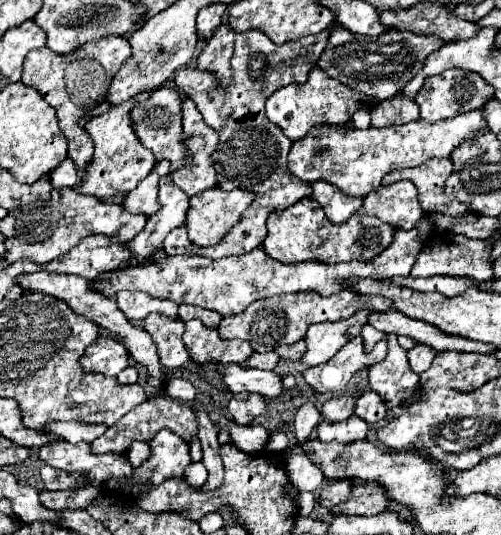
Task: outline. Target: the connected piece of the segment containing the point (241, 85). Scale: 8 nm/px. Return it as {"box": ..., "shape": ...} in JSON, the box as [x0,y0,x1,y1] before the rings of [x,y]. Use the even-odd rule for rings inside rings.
{"box":[165,22,337,260],"shape":[[[337,22],[327,26],[327,30],[323,30],[323,34],[307,36],[307,38],[301,38],[299,42],[287,42],[283,46],[275,46],[271,40],[267,40],[265,34],[259,34],[259,30],[247,30],[247,34],[235,34],[235,52],[231,58],[233,84],[227,90],[221,90],[221,88],[213,90],[215,78],[209,72],[203,72],[197,68],[183,68],[175,74],[175,86],[179,90],[183,90],[191,100],[195,100],[195,92],[199,92],[199,112],[203,114],[203,120],[219,134],[221,148],[213,154],[213,166],[219,174],[217,188],[227,192],[227,190],[231,190],[229,184],[233,184],[233,186],[239,184],[237,188],[253,192],[255,200],[243,212],[241,222],[237,222],[225,234],[225,238],[219,240],[219,244],[207,246],[207,248],[193,244],[187,236],[187,226],[181,224],[175,230],[171,230],[165,238],[167,254],[171,254],[171,256],[197,254],[197,256],[205,256],[211,260],[219,260],[225,256],[251,252],[267,236],[265,222],[267,222],[269,214],[283,212],[285,208],[293,206],[295,202],[299,202],[301,198],[311,194],[311,190],[309,190],[311,186],[307,182],[301,182],[299,178],[289,174],[287,154],[291,148],[291,140],[279,130],[279,126],[275,126],[273,122],[267,120],[265,100],[275,90],[291,84],[291,82],[303,84],[307,80],[307,72],[319,60],[333,26],[337,26]],[[255,54],[263,54],[267,58],[267,71],[257,80],[253,80],[251,72],[249,72],[249,60]]]}

